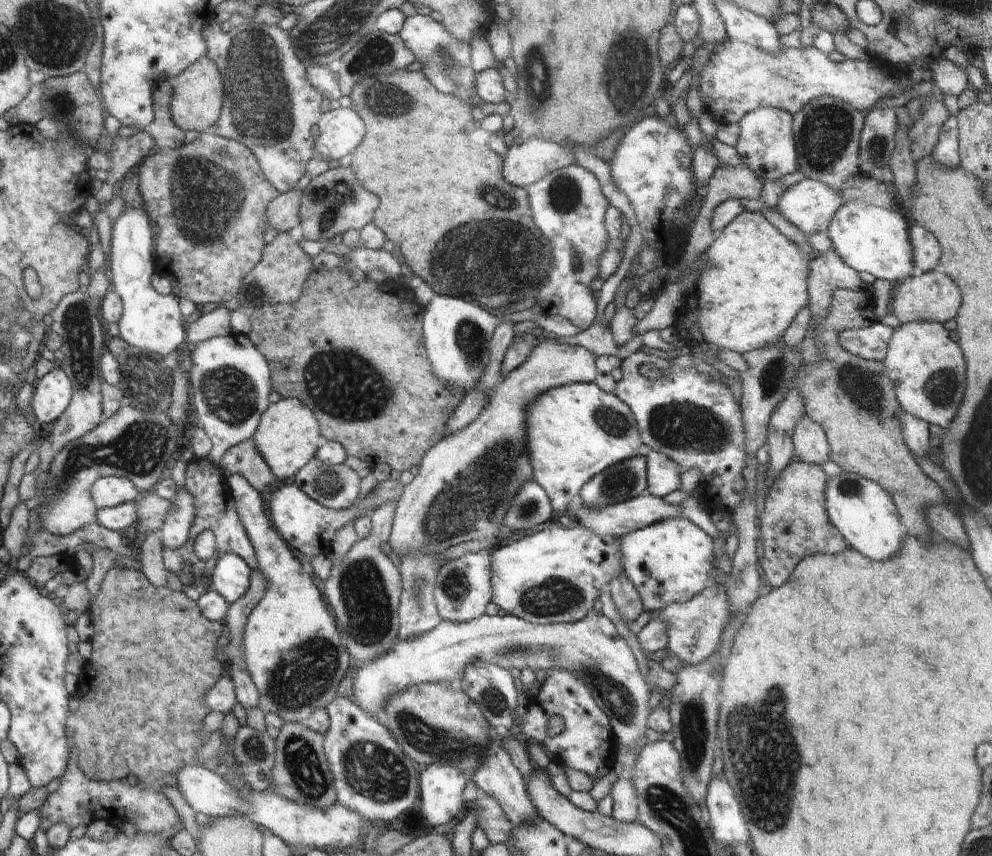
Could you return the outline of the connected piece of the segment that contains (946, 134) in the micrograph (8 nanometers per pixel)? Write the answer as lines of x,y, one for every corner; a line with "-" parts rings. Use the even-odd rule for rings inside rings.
950,116
942,125
938,142
930,156
943,167
958,167
959,159
959,126
957,116

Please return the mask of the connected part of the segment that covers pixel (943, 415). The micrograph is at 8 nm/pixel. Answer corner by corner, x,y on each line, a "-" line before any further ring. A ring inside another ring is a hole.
936,321
901,323
898,327
892,328
893,333
883,360
888,378
893,382
899,406
929,425
936,424
940,428
951,423
952,417
957,414
966,386
965,356
959,343
950,339
949,327
950,325

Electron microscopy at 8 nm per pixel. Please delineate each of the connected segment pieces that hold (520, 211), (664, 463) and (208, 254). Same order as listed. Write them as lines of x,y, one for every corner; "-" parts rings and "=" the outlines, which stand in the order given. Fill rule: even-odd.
400,69
360,79
352,85
349,97
352,100
351,108
366,124
366,136
360,142
360,146
354,150
352,170
356,170
356,178
360,178
360,182
364,182
364,186
368,186
368,190
372,190
374,194
380,194
380,198
384,198
384,206
380,206
380,214
376,214
376,222
373,223
386,234
387,240
391,240
395,244
396,252
400,252
404,256
406,264
413,270
415,279
428,282
428,286
437,295
456,297
486,308
500,308
508,302
522,301
536,295
538,287
547,281
551,271
553,256
549,240
534,224
527,191
522,187
510,184
503,177
504,155
496,154
496,150
492,150
492,146
488,146
488,142
480,142
480,138
476,138
476,134
472,134
472,126
479,128
480,121
476,120
475,114
471,112
471,107
455,96
438,92
431,83
431,79
421,70
411,72
408,69
-
538,250
550,250
550,254
542,256
=
647,450
645,453
647,464
646,492
661,499
673,490
681,487
680,475
684,470
676,465
665,454
=
201,133
190,144
182,146
180,149
166,149
158,152
158,154
152,154
147,156
143,162
136,167
138,178
138,190
141,198
143,199
143,205
150,214
150,220
154,224
158,225
160,232
158,232
158,246
164,244
164,252
158,252
160,260
164,260
166,256
166,264
164,266
158,266
156,272
160,274
160,270
164,268
165,274
170,274
172,282
172,293
176,296
186,298
194,304
217,304
223,305
228,302
234,296
238,296
238,292
241,289
242,279
255,268
261,261
262,250
264,250
264,232
266,232
266,220
267,214
266,206
270,206
271,202
278,197
278,191
272,186
271,181
263,173
262,167
259,165
259,159
255,157
255,153
250,150
249,147
244,146
241,142
236,142
225,137
210,135
207,133

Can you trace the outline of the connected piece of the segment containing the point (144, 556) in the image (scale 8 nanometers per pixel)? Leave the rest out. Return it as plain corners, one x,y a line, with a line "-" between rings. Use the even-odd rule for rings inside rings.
150,532
142,545
136,548
142,567
140,570
147,575
155,587
164,587
168,580
168,570
163,563
163,542
161,534

